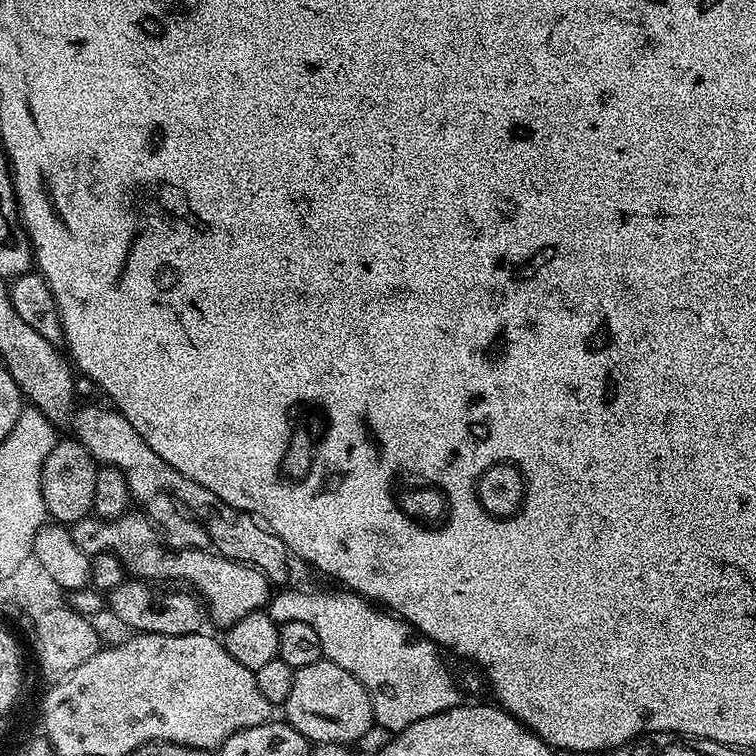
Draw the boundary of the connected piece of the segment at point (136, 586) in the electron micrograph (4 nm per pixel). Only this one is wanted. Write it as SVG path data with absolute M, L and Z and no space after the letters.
M139 578L125 580L108 594L108 608L116 614L120 624L135 633L158 633L167 636L190 634L201 631L203 622L207 621L207 609L195 593L188 590L154 590L149 581Z

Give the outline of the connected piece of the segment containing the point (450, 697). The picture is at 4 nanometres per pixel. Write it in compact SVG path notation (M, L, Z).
M304 590L277 591L280 593L277 596L275 593L266 605L268 617L275 620L277 625L282 625L288 620L307 622L322 641L323 659L342 666L342 670L350 670L350 674L354 674L354 678L362 682L372 700L373 721L377 725L381 724L388 734L398 733L422 718L430 718L461 703L462 696L456 689L447 666L440 661L441 653L437 645L431 640L413 634L409 625L401 622L395 615L373 606L369 601L354 594L345 594L343 591L340 591L341 593L300 591Z

